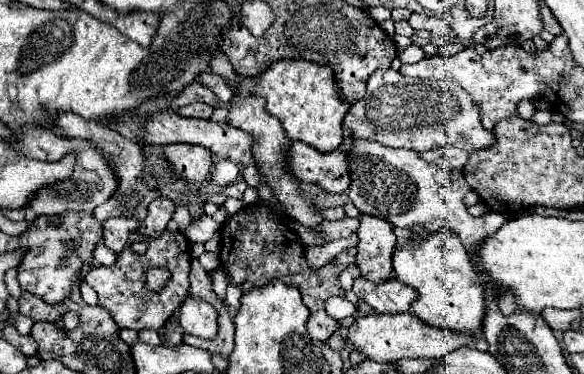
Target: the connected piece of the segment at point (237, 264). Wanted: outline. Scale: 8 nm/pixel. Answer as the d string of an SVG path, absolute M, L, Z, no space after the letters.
M263 203L247 205L239 209L235 215L227 217L221 225L221 253L219 253L219 271L223 271L229 279L229 285L253 283L253 287L265 287L271 279L279 279L287 285L293 285L301 291L305 307L311 311L307 321L307 333L315 341L327 341L337 329L339 321L331 319L325 313L325 301L333 295L345 297L345 291L339 283L339 273L351 265L355 265L357 247L341 251L321 269L313 269L305 259L305 245L299 235L289 229L281 219L277 219L271 209Z

